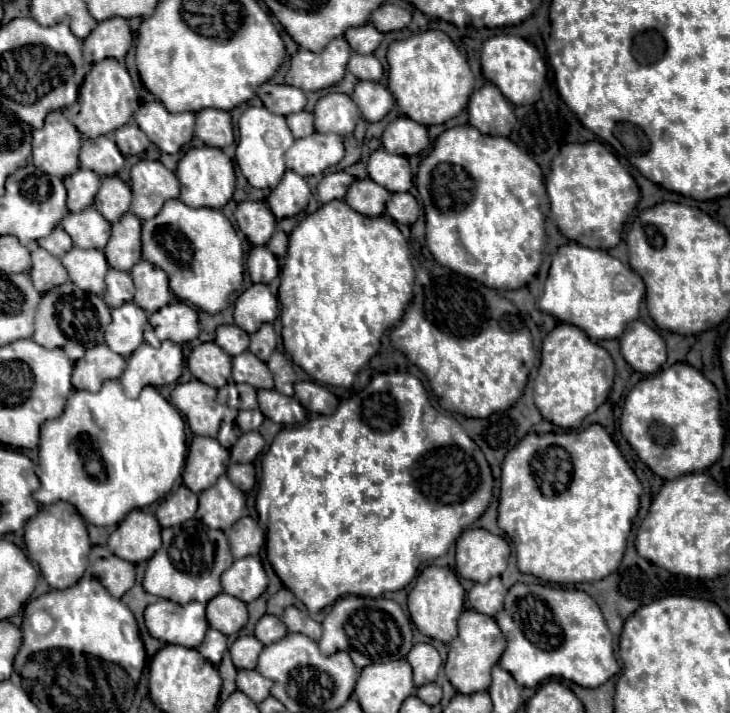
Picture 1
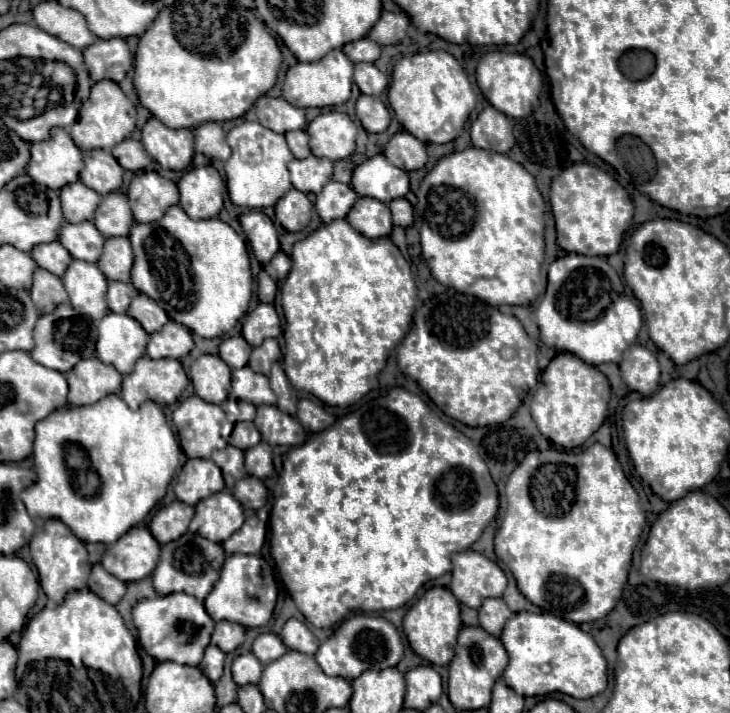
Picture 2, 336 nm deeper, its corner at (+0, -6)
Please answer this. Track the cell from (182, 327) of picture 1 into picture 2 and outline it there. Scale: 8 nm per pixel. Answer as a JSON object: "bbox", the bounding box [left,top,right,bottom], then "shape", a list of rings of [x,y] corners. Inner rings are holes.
{"bbox":[147,321,193,359],"shape":[[[169,321],[161,331],[153,333],[147,345],[147,355],[153,359],[161,357],[173,357],[181,359],[193,349],[193,337],[191,331],[175,321]]]}

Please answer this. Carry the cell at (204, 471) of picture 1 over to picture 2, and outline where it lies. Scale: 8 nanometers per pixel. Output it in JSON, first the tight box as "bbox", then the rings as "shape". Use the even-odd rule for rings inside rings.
{"bbox":[175,459,225,505],"shape":[[[189,459],[175,485],[175,495],[187,505],[197,505],[197,501],[219,493],[225,487],[221,469],[211,459]]]}

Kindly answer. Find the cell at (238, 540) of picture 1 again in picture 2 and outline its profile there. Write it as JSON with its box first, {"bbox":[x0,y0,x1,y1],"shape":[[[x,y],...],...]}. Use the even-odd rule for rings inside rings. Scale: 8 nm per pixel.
{"bbox":[223,515,265,555],"shape":[[[249,515],[243,523],[243,527],[233,533],[233,537],[229,537],[223,543],[223,549],[227,555],[235,555],[235,553],[259,553],[261,547],[265,543],[265,523],[261,523],[257,519],[257,515]]]}

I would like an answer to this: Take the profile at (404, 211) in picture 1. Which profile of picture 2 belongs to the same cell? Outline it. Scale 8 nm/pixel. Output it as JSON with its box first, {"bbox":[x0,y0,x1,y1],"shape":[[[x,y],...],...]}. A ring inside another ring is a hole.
{"bbox":[389,199,413,227],"shape":[[[393,199],[389,203],[389,209],[393,213],[393,225],[399,225],[399,227],[409,227],[413,225],[413,207],[407,199]]]}

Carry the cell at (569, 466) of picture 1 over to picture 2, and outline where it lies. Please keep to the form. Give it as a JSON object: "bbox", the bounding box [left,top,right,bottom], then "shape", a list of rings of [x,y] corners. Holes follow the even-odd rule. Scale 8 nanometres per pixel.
{"bbox":[495,443,645,623],"shape":[[[593,443],[591,447],[585,447],[581,451],[559,451],[559,449],[549,449],[549,451],[531,451],[527,453],[527,457],[513,469],[513,473],[507,479],[507,513],[505,519],[501,523],[501,527],[497,529],[495,535],[495,553],[497,557],[511,569],[519,591],[537,607],[541,607],[547,613],[553,613],[557,617],[565,617],[567,621],[573,623],[585,623],[585,621],[595,621],[605,617],[615,603],[619,601],[623,587],[627,583],[627,573],[631,567],[631,557],[633,557],[633,549],[635,543],[643,531],[645,525],[645,511],[641,509],[639,503],[639,495],[633,489],[633,485],[627,481],[615,453],[607,447],[603,447],[601,443]]]}

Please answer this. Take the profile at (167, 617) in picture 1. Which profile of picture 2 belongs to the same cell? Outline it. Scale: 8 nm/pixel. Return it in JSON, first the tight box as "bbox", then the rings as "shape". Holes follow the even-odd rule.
{"bbox":[133,593,215,665],"shape":[[[171,593],[165,597],[143,599],[133,607],[133,623],[139,631],[141,647],[157,661],[177,661],[199,665],[215,621],[205,611],[205,605],[187,593]]]}

